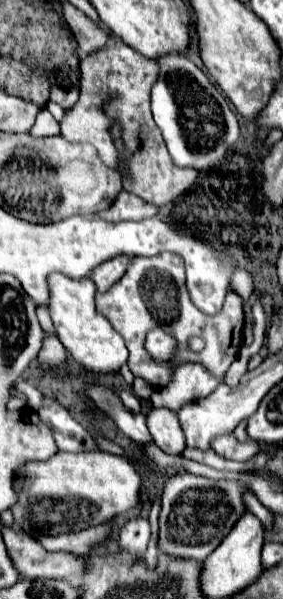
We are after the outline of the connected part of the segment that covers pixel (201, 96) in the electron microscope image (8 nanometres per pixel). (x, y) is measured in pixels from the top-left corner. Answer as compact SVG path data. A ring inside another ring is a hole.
M168 53L158 59L160 75L152 87L152 115L162 131L174 165L192 167L198 173L218 167L228 149L240 139L236 113L222 91L186 55Z

